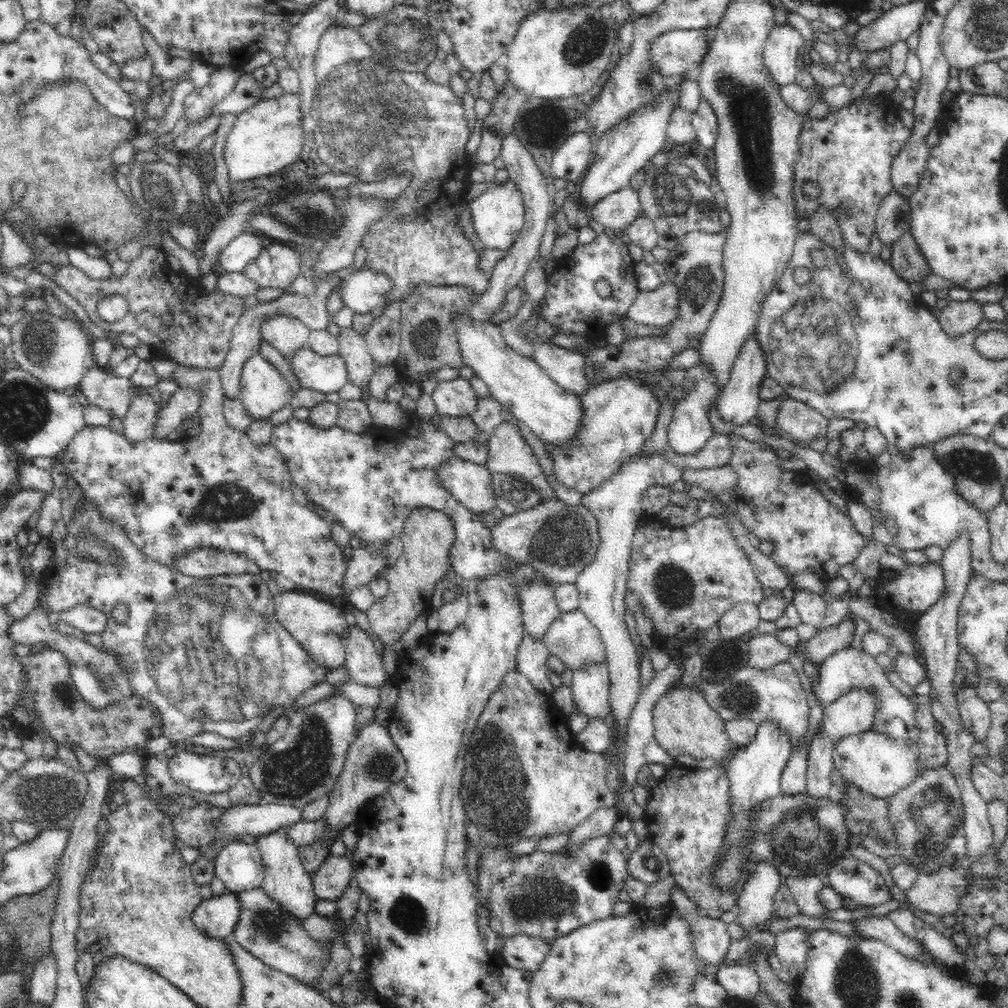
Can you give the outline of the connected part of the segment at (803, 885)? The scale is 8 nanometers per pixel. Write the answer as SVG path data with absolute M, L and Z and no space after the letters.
M788 876L784 882L794 896L802 915L826 919L828 909L824 909L818 901L820 890L826 886L825 879L818 876Z

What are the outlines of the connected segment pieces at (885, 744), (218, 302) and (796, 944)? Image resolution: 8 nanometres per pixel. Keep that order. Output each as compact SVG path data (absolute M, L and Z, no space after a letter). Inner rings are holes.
M872 729L860 735L845 736L833 749L833 765L838 769L845 782L860 787L872 797L887 798L898 790L906 788L916 780L918 774L919 747L910 747L888 735L876 733Z
M142 242L139 249L141 249L140 255L129 262L127 273L121 278L111 276L102 280L92 279L83 270L66 264L60 266L53 281L76 299L85 308L89 319L104 331L115 334L132 333L142 344L149 346L153 354L161 354L178 365L218 369L228 354L233 328L238 324L242 312L247 309L244 307L244 299L216 288L206 291L200 285L200 278L190 278L183 272L174 271L169 267L164 251L156 243ZM111 294L121 294L128 301L128 310L120 320L106 322L97 312L97 305L102 298Z
M798 926L775 936L775 954L790 974L798 979L807 966L807 955L811 948L806 934L807 930Z

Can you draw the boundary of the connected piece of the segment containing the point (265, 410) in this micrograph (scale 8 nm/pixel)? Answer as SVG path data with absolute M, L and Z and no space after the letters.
M258 352L244 363L239 387L238 399L252 420L269 418L293 398L288 379Z

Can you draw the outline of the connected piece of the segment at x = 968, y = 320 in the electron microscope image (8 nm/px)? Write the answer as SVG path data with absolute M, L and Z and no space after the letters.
M950 299L947 306L941 309L937 319L948 336L962 336L965 332L974 330L983 321L982 304L973 299L966 301Z

